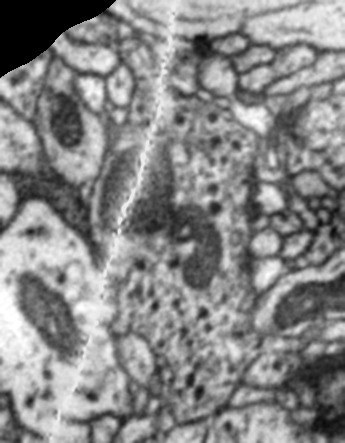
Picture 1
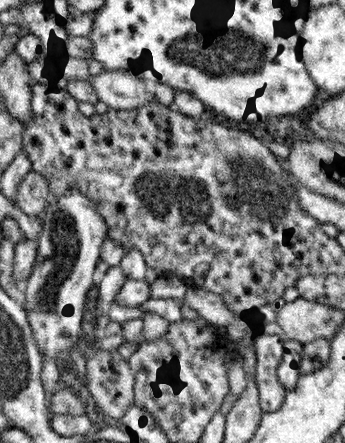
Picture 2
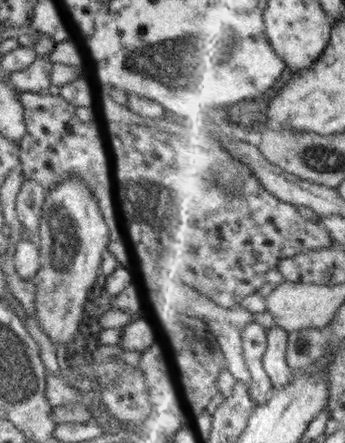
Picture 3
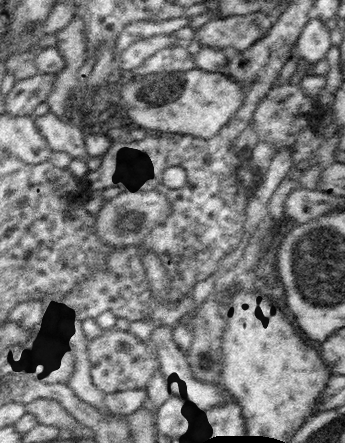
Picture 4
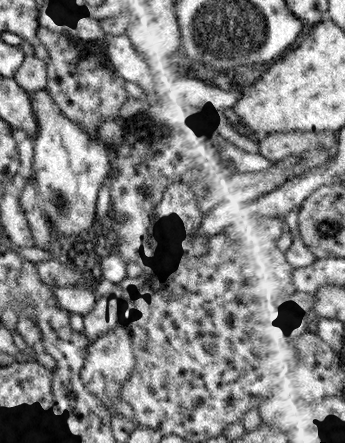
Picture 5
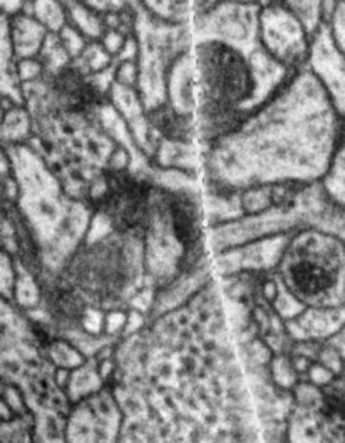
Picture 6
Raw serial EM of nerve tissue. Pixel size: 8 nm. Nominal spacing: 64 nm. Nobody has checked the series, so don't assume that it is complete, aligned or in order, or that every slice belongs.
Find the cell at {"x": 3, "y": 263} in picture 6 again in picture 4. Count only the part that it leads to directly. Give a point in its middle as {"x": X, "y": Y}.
{"x": 134, "y": 56}

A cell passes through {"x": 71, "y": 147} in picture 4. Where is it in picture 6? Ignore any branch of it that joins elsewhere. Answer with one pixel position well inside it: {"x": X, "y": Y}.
{"x": 83, "y": 382}

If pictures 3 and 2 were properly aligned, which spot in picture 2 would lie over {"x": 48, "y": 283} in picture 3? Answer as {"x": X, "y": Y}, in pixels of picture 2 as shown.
{"x": 46, "y": 274}

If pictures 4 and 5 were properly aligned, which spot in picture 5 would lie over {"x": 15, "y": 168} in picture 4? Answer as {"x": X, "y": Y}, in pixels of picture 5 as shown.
{"x": 142, "y": 352}

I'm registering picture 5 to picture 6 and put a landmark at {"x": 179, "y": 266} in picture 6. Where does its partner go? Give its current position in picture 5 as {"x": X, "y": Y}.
{"x": 195, "y": 213}

